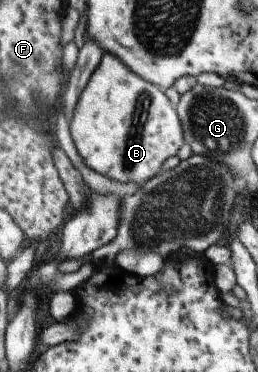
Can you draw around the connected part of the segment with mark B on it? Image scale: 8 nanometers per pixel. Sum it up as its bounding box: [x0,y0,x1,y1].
[68,54,184,184]

